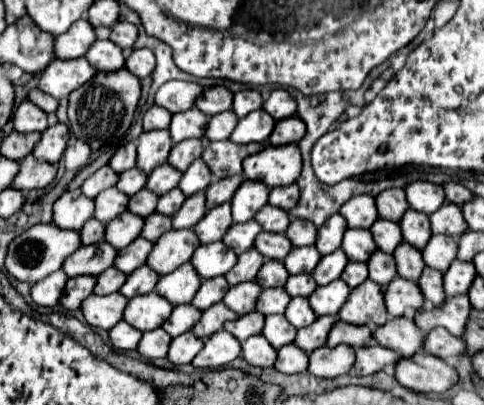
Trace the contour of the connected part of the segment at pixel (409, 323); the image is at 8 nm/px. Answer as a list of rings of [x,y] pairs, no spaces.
[[[412,315],[390,319],[374,331],[374,341],[382,347],[398,351],[402,357],[412,357],[424,349],[424,333],[416,327]]]

